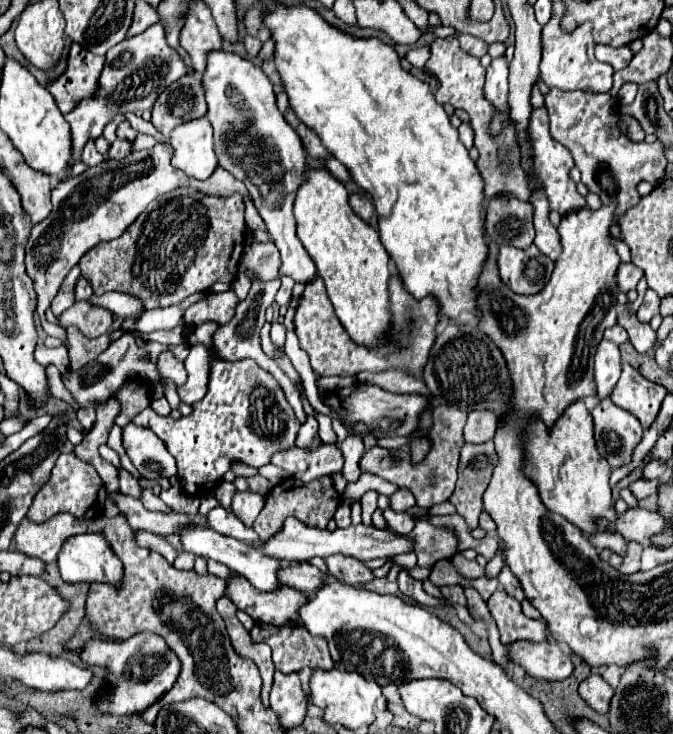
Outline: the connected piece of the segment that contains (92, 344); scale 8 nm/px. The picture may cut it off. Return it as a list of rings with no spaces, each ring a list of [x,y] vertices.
[[[117,319],[113,323],[113,327],[109,329],[109,333],[105,337],[97,337],[97,339],[87,339],[83,333],[77,331],[77,327],[67,327],[67,341],[65,341],[65,347],[69,351],[69,369],[71,371],[79,371],[81,367],[87,365],[89,359],[95,359],[97,355],[101,355],[109,343],[111,343],[111,333],[121,329],[121,323],[123,319]]]

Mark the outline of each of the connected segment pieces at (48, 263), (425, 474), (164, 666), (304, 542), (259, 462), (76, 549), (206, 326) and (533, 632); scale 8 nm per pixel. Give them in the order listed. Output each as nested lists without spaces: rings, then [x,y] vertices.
[[[157,143],[151,149],[135,151],[121,161],[105,159],[99,165],[89,167],[85,173],[61,181],[53,189],[53,213],[49,215],[49,219],[33,227],[25,257],[27,275],[33,279],[39,297],[37,313],[41,317],[43,331],[49,331],[51,327],[45,321],[45,311],[49,309],[53,297],[57,295],[63,279],[79,263],[85,251],[89,251],[101,241],[121,237],[121,233],[137,219],[141,211],[145,211],[145,207],[155,197],[185,185],[201,189],[207,195],[231,195],[231,193],[247,195],[245,185],[239,179],[235,179],[229,171],[219,167],[207,181],[197,181],[185,175],[183,171],[177,171],[171,165],[171,155],[173,149],[167,143]]]
[[[439,405],[439,407],[433,409],[433,419],[435,419],[435,425],[429,431],[429,437],[433,439],[433,447],[421,463],[411,465],[411,455],[403,449],[389,451],[389,449],[383,449],[383,447],[373,447],[373,449],[365,451],[365,455],[361,459],[361,471],[375,473],[385,481],[395,483],[397,487],[407,487],[415,495],[417,505],[421,509],[427,509],[435,503],[443,503],[451,497],[451,493],[455,491],[455,481],[457,481],[459,453],[461,453],[461,447],[465,443],[465,439],[463,439],[463,427],[465,427],[465,421],[467,421],[465,411]]]
[[[137,633],[127,641],[89,641],[81,651],[81,659],[87,665],[103,665],[109,669],[111,689],[97,701],[97,707],[115,715],[145,711],[175,685],[181,673],[181,661],[167,647],[165,639],[155,633]]]
[[[287,519],[285,521],[285,527],[281,529],[281,535],[275,535],[273,539],[269,539],[267,543],[255,543],[255,547],[259,547],[261,551],[265,551],[267,555],[273,555],[277,559],[283,559],[283,561],[309,561],[311,557],[329,557],[329,555],[349,555],[349,557],[355,557],[355,559],[361,559],[363,563],[365,561],[371,561],[371,559],[381,559],[381,557],[393,557],[393,555],[399,555],[399,553],[409,553],[411,551],[411,541],[407,537],[401,537],[401,535],[395,535],[395,533],[389,533],[385,529],[377,529],[373,525],[363,525],[359,523],[357,527],[355,525],[349,525],[347,529],[335,529],[335,531],[327,531],[327,529],[315,529],[315,527],[305,527],[303,523],[297,523],[297,519]]]
[[[243,359],[243,361],[237,361],[237,363],[213,361],[213,373],[211,373],[207,395],[194,404],[191,415],[179,417],[179,419],[161,417],[151,407],[147,407],[145,411],[141,411],[133,419],[133,423],[149,427],[167,445],[169,453],[177,461],[181,489],[185,493],[193,495],[193,497],[211,495],[213,489],[217,487],[217,483],[223,481],[225,471],[229,471],[235,461],[241,461],[245,465],[251,465],[251,467],[259,469],[259,467],[263,467],[271,461],[273,453],[277,453],[281,449],[295,447],[295,437],[297,437],[297,431],[301,427],[299,419],[295,417],[291,405],[287,403],[287,399],[283,395],[283,389],[273,379],[273,375],[267,373],[265,369],[261,369],[255,361],[249,361],[249,359]]]
[[[85,533],[69,537],[59,553],[59,573],[65,583],[109,583],[121,587],[123,581],[123,563],[111,551],[109,543],[101,533]]]
[[[203,323],[203,325],[199,325],[199,327],[191,327],[189,329],[189,341],[191,343],[205,343],[207,339],[211,339],[211,333],[217,329],[219,325],[215,325],[215,323]]]
[[[495,591],[487,601],[487,607],[499,627],[501,643],[509,645],[521,639],[527,641],[543,641],[545,639],[545,623],[527,619],[521,611],[521,603],[509,597],[505,591]]]

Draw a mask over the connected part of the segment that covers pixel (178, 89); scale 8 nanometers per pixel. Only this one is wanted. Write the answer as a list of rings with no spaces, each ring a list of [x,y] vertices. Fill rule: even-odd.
[[[185,75],[171,83],[153,105],[153,125],[163,135],[169,135],[173,127],[199,119],[207,113],[205,89],[201,85],[201,75]]]

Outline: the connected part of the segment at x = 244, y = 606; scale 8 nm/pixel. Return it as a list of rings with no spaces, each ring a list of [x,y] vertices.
[[[233,575],[233,579],[227,583],[227,593],[233,599],[233,603],[241,611],[249,613],[255,621],[277,627],[301,625],[299,609],[309,599],[305,593],[293,587],[281,587],[279,591],[273,593],[259,591],[239,575]]]

